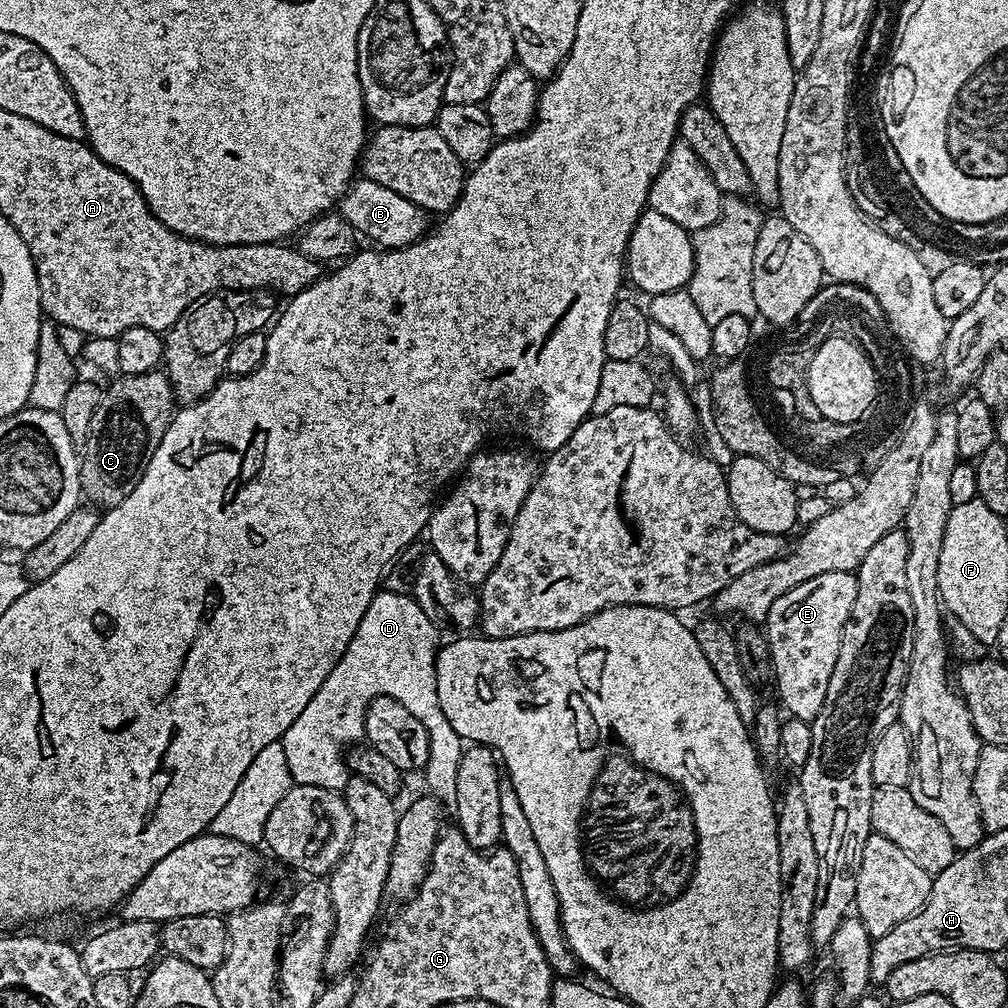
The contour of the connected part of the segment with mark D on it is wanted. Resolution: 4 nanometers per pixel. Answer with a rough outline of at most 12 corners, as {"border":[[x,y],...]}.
{"border":[[377,592],[282,743],[293,785],[343,789],[385,696],[426,726],[455,805],[466,744],[438,702],[441,629]]}

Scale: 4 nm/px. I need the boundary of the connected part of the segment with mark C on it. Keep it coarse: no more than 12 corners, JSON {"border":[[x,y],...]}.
{"border":[[163,371],[119,375],[80,452],[100,510],[141,481],[176,410]]}

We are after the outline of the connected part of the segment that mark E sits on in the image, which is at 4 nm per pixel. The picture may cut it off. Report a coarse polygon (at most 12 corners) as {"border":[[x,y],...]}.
{"border":[[827,572],[770,606],[779,707],[822,710],[855,593]]}

